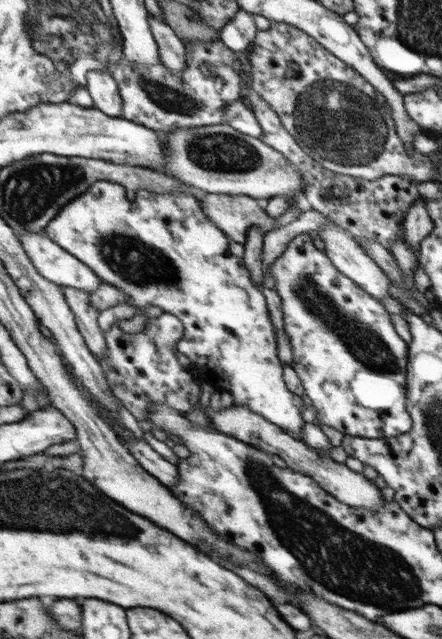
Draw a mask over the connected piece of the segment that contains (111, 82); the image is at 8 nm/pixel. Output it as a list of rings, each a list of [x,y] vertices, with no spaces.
[[[96,70],[90,72],[88,78],[93,107],[110,117],[123,117],[123,98],[113,75],[108,70]]]

